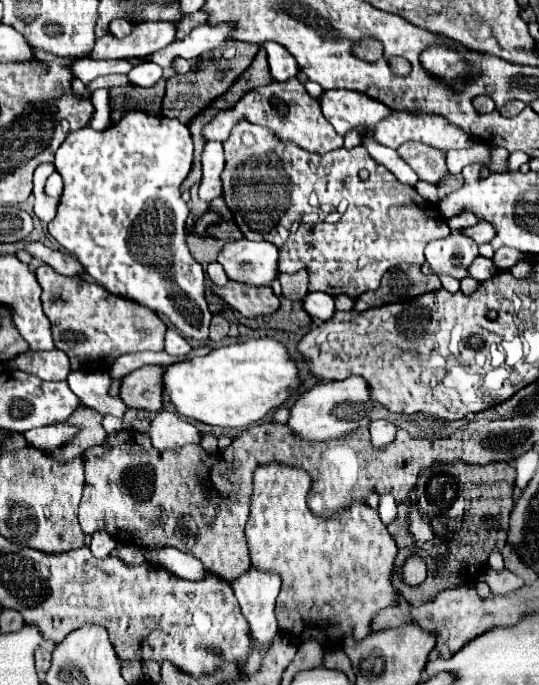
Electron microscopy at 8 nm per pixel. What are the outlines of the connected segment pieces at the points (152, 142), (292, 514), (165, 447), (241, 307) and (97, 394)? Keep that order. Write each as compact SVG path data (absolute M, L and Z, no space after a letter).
M129 111L119 123L105 131L83 127L69 133L55 153L55 167L65 181L65 191L57 215L49 223L49 233L83 265L93 281L103 285L109 293L161 313L185 337L205 341L209 337L211 321L205 299L205 271L189 253L185 241L189 209L179 193L179 185L187 177L191 161L193 141L189 127L175 119L167 119L165 115Z
M261 465L253 477L253 495L251 495L251 513L245 525L245 539L249 549L251 567L257 571L277 573L283 581L275 617L279 623L279 633L289 635L295 641L305 641L313 633L309 629L329 629L331 633L323 635L323 647L339 647L347 635L357 641L365 639L371 633L373 617L391 605L397 605L401 595L391 583L397 545L383 525L379 513L367 503L355 501L343 515L335 517L317 517L307 507L307 493L311 489L311 477L303 469L285 467L285 465Z
M169 411L157 413L147 435L157 451L175 451L187 443L199 443L201 439L201 433L195 429L195 425Z
M229 281L225 287L215 287L213 291L223 297L233 309L237 309L243 317L259 317L271 315L277 311L279 301L271 301L269 287L247 287L243 283Z
M71 371L71 375L67 375L67 383L79 401L95 409L99 415L113 415L119 419L125 415L127 407L121 399L109 395L111 375L107 371Z

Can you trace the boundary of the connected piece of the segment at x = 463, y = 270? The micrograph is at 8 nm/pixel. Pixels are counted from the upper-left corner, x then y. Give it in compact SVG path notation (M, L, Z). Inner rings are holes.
M451 233L451 239L441 239L433 241L427 245L425 257L427 263L431 265L431 271L441 275L451 275L455 279L463 279L469 273L469 265L473 259L479 255L475 243L471 239L465 239L459 233Z

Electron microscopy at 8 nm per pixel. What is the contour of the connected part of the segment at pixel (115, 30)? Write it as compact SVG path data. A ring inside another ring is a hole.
M118 18L109 25L110 31L117 38L123 38L131 33L132 25L125 19Z

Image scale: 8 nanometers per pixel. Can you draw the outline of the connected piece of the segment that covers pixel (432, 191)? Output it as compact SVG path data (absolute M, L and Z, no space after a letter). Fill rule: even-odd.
M419 181L419 183L415 185L415 189L417 189L417 193L419 193L423 199L427 199L427 201L431 201L431 203L435 203L435 201L439 199L437 187L431 185L431 183L427 183L427 181Z

